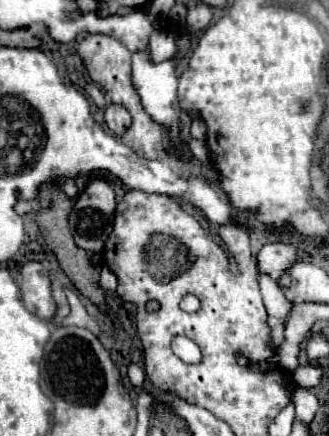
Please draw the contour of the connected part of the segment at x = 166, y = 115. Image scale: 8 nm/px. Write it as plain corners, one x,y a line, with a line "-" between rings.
134,53
132,55
132,81
134,81
134,87
138,89
138,95
142,97
142,105
144,109
152,115
152,119
156,119
156,123
164,125
166,129
170,129
170,141
176,143
176,137
180,133
180,119
178,119
178,111
174,109
174,103
176,103
176,87
178,87
178,77
174,73
174,67
176,67
178,59
172,57
164,63
152,63
148,59
146,53

